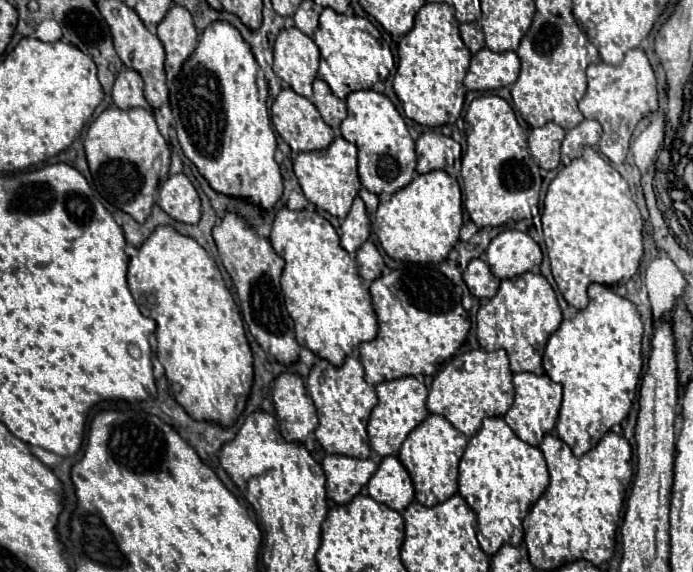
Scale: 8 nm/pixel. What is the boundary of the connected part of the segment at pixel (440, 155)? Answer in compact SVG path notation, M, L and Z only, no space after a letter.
M426 132L416 140L416 154L418 154L418 174L426 174L432 170L444 170L455 160L453 150L461 150L461 146L452 138L436 132Z

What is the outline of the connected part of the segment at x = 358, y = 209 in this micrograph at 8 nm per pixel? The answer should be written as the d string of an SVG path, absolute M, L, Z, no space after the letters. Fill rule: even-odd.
M360 196L354 198L354 204L348 212L348 216L344 218L342 226L340 226L342 234L340 234L340 244L342 248L354 256L354 252L368 240L370 236L370 220L364 208L364 202Z

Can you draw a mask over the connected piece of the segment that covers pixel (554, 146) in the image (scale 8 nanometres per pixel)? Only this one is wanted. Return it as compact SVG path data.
M548 122L546 126L534 128L530 132L530 138L528 138L530 154L540 168L544 168L544 170L558 168L562 136L566 136L566 132L554 122Z

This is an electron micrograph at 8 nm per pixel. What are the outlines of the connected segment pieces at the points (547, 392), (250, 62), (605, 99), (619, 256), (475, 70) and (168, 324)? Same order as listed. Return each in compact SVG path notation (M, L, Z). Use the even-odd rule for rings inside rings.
M520 372L520 374L514 374L514 390L516 390L514 404L504 414L504 420L520 440L524 440L530 446L540 446L544 436L552 434L556 428L556 420L562 404L562 386L552 382L546 374L536 376L530 372Z
M214 22L202 32L194 54L184 62L182 72L170 86L170 106L176 122L178 142L186 158L196 164L198 172L218 194L244 198L250 204L262 204L262 208L270 210L282 196L282 174L274 160L276 134L266 102L268 84L264 80L264 72L254 60L250 46L242 40L240 32L228 22Z
M640 48L626 52L626 58L620 66L610 64L594 64L588 66L588 90L586 96L580 100L580 110L584 118L598 120L604 128L602 138L598 142L600 152L614 164L622 164L628 154L628 144L636 124L658 110L658 92L656 92L656 76L646 54Z
M586 148L580 158L572 160L570 166L564 166L558 172L558 176L552 180L548 194L544 198L542 228L544 228L544 242L546 242L548 258L552 264L552 276L558 284L558 290L562 292L564 300L578 310L586 308L588 304L586 288L592 282L604 284L604 286L624 284L636 274L640 266L640 258L644 252L642 248L644 220L638 212L638 206L632 198L632 192L626 180L594 148Z
M482 48L472 56L468 74L464 78L464 86L470 90L496 90L518 80L520 60L516 52L492 52Z
M158 226L154 234L140 246L138 254L130 260L128 286L140 312L144 314L146 310L146 314L156 320L158 358L166 368L168 382L178 382L182 386L182 392L176 396L176 402L194 420L214 420L214 424L234 424L246 406L246 398L254 382L254 358L250 344L246 340L240 310L230 290L226 288L216 262L196 240L178 234L170 226ZM224 396L228 400L220 402Z

